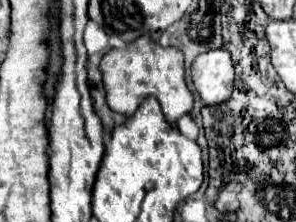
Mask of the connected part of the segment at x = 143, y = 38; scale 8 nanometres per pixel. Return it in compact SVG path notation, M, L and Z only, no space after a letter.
M140 35L140 39L134 39L132 43L128 43L126 49L110 49L100 61L100 73L102 73L102 81L104 81L104 89L106 89L106 101L108 101L110 109L114 109L118 113L132 115L136 111L136 107L142 103L142 99L146 99L148 95L154 95L162 105L164 117L170 123L176 123L194 105L194 97L192 97L192 93L190 93L190 89L186 87L186 81L184 81L182 51L176 49L176 47L160 47L158 43L154 43L150 39L150 35Z

